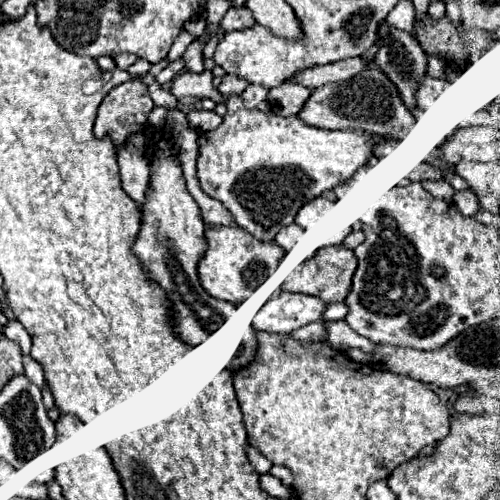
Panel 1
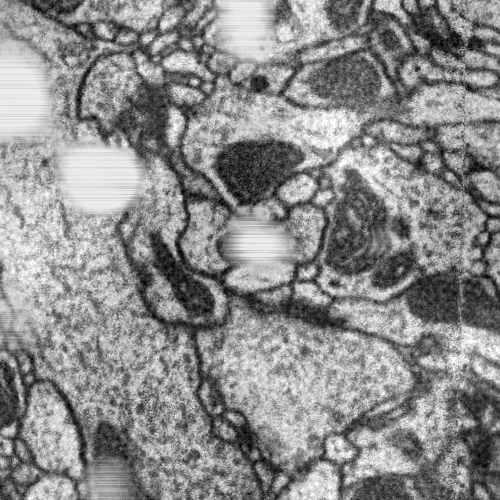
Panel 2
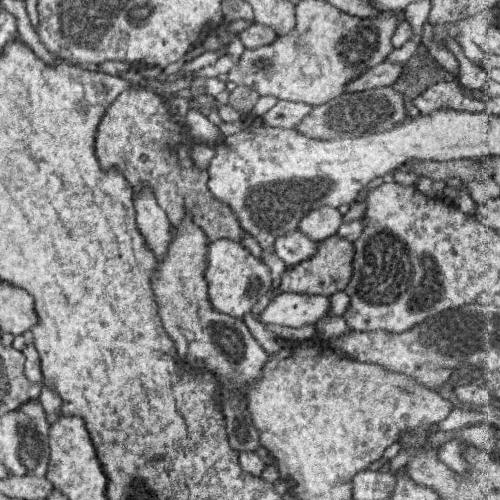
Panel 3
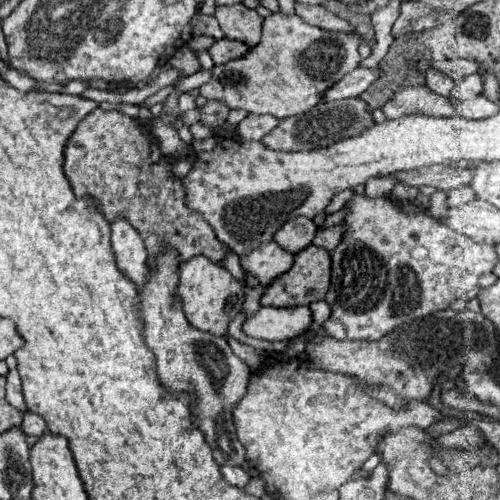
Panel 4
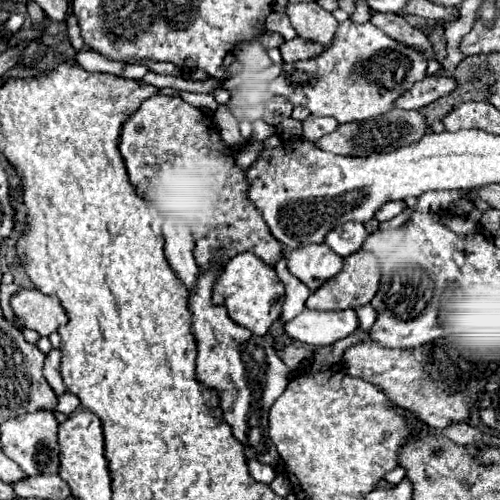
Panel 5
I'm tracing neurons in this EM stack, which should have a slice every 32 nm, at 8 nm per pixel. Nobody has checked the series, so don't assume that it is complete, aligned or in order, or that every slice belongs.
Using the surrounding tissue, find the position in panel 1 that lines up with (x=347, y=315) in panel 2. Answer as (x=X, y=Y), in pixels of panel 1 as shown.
(x=384, y=359)

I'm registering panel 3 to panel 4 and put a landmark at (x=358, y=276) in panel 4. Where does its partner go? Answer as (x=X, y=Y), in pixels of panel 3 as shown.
(x=381, y=267)

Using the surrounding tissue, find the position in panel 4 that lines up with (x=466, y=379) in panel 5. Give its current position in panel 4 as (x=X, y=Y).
(x=428, y=362)

